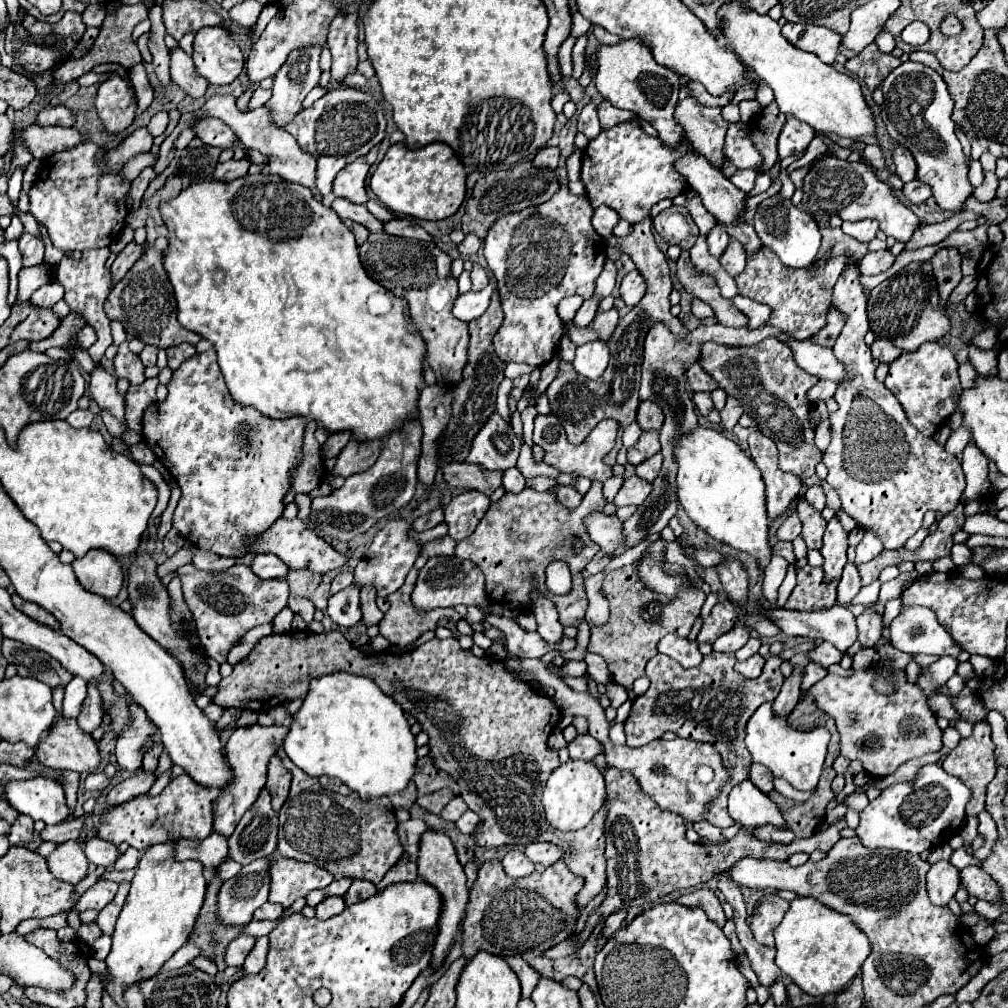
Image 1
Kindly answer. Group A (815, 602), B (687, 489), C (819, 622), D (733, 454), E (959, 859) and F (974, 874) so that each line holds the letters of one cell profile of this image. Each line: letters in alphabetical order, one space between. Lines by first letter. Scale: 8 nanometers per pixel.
A
B D
C
E
F

